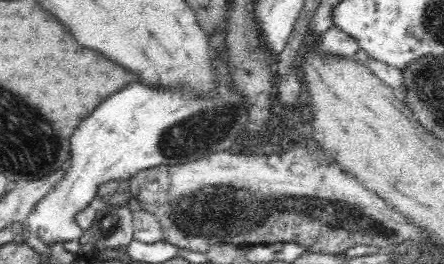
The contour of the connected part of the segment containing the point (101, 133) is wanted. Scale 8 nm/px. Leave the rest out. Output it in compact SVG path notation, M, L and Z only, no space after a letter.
M214 49L208 52L208 57L210 57L210 61L212 61L212 69L214 69L214 75L216 75L216 80L214 80L214 88L212 88L212 94L191 94L191 92L183 92L181 88L154 88L149 84L144 84L143 82L134 81L134 84L128 84L124 90L120 90L120 92L116 92L116 94L112 94L110 98L106 98L80 126L78 126L78 130L74 132L74 136L71 138L71 155L69 158L70 166L65 170L65 175L63 179L42 199L39 200L35 207L31 210L31 213L27 218L27 228L30 232L34 233L34 235L38 236L42 241L46 242L46 245L51 246L55 242L60 241L76 241L82 235L84 235L84 231L76 225L76 221L74 221L74 214L78 212L78 210L82 210L84 206L90 203L90 200L94 198L94 194L96 194L96 190L98 190L98 184L106 184L108 180L120 180L123 178L131 178L136 173L140 171L154 168L160 164L168 164L168 165L181 165L186 163L191 163L200 159L205 159L208 155L219 153L220 151L224 152L232 152L237 151L238 146L242 139L242 134L245 132L246 123L250 116L252 116L251 108L249 106L249 102L247 102L250 97L248 95L243 94L243 92L239 91L239 88L235 86L233 83L233 73L230 72L228 60L224 60L222 55L227 54L229 58L229 49L219 50Z

